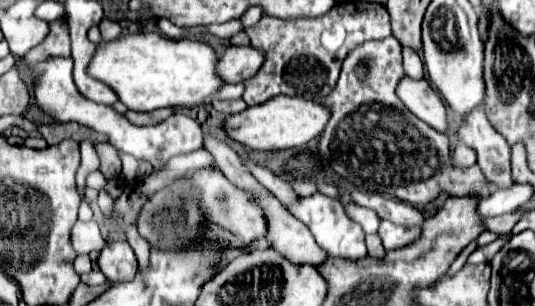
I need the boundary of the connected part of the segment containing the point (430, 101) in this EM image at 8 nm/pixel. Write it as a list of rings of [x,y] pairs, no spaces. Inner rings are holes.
[[[406,76],[400,80],[396,94],[404,102],[404,106],[420,120],[430,124],[438,132],[448,130],[446,106],[440,100],[440,96],[432,90],[428,80],[412,80],[410,76]]]

